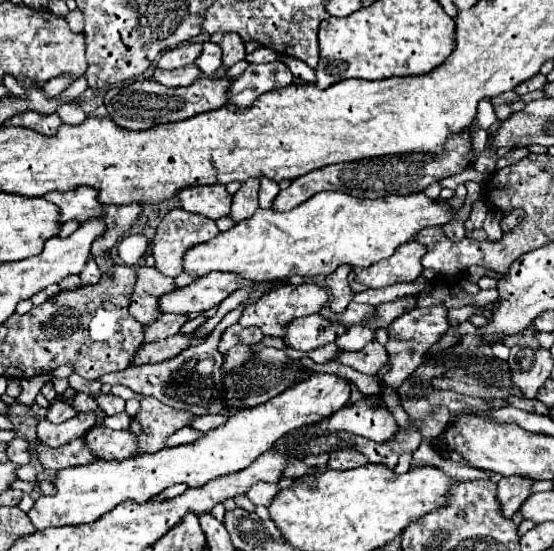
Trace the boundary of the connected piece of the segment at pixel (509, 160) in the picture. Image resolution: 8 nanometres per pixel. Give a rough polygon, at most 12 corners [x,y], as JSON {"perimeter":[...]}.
{"perimeter":[[514,148],[506,156],[498,158],[496,170],[514,166],[524,156],[526,148]]}

